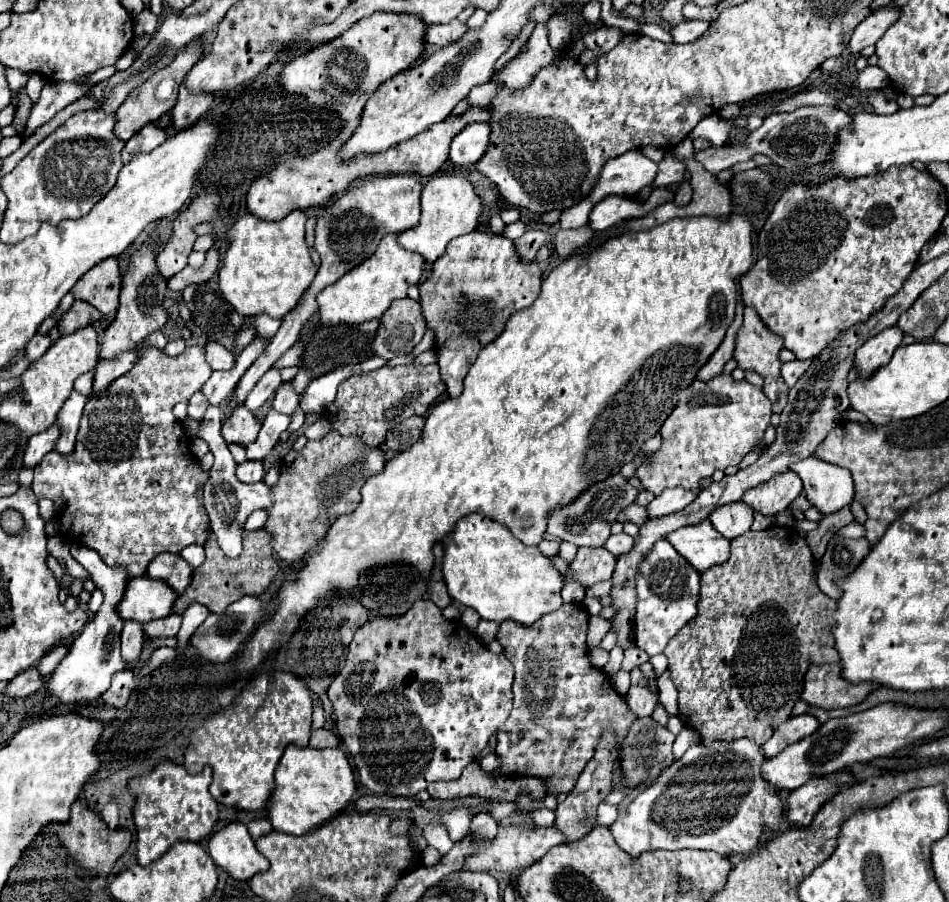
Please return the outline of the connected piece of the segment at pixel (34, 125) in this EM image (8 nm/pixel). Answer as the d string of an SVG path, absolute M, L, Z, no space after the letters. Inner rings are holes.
M46 83L40 99L30 109L30 117L28 117L30 129L36 131L40 125L50 121L60 109L80 99L88 89L90 85L80 87L76 83Z

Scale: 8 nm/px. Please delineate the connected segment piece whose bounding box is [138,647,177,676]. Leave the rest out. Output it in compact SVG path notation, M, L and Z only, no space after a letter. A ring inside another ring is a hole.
M160 647L156 649L148 663L142 667L142 671L138 673L140 676L145 676L151 671L157 669L161 665L173 661L177 656L176 650L170 647Z

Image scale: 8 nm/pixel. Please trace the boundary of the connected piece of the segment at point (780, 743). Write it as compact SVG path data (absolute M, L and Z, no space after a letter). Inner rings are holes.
M798 715L798 717L790 717L788 721L784 721L774 735L770 737L770 741L766 741L762 745L762 751L766 753L766 757L776 757L786 745L792 745L804 737L810 737L816 729L820 727L818 719L812 715Z

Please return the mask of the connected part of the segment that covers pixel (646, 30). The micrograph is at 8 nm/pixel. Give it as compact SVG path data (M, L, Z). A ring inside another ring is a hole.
M642 24L640 33L649 36L652 39L660 40L668 44L673 43L673 39L670 33L668 31L665 31L657 24Z

